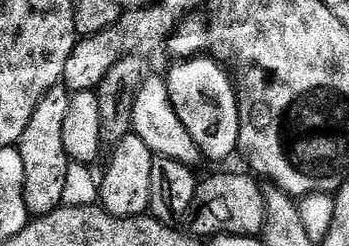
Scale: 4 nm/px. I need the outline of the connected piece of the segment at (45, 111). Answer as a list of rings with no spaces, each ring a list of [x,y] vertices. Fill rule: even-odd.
[[[52,92],[39,101],[37,112],[33,112],[33,120],[29,120],[29,128],[25,128],[17,144],[21,164],[25,164],[23,196],[27,213],[31,216],[51,214],[63,205],[65,172],[69,159],[65,152],[65,140],[61,140],[61,127],[65,124],[65,112],[69,112],[71,99],[66,93],[59,93]]]

